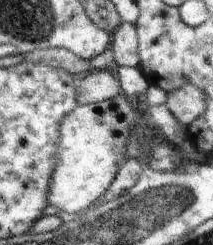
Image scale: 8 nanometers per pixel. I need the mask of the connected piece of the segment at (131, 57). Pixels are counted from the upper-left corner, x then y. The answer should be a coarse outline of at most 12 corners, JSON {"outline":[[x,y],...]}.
{"outline":[[123,22],[111,36],[118,66],[137,68],[138,32]]}

